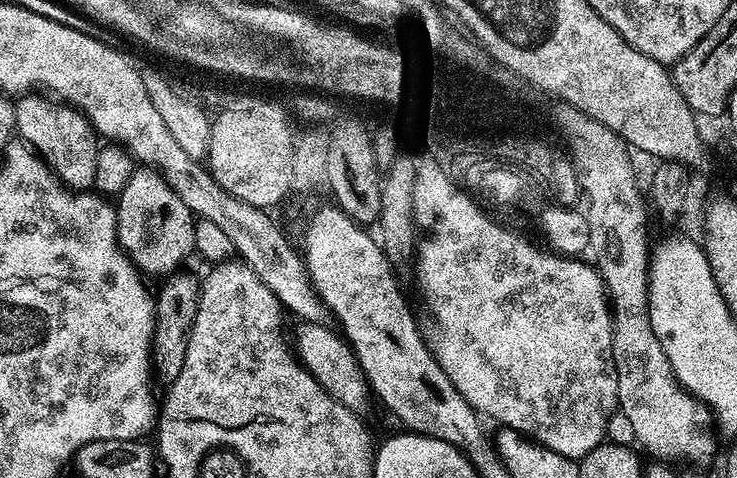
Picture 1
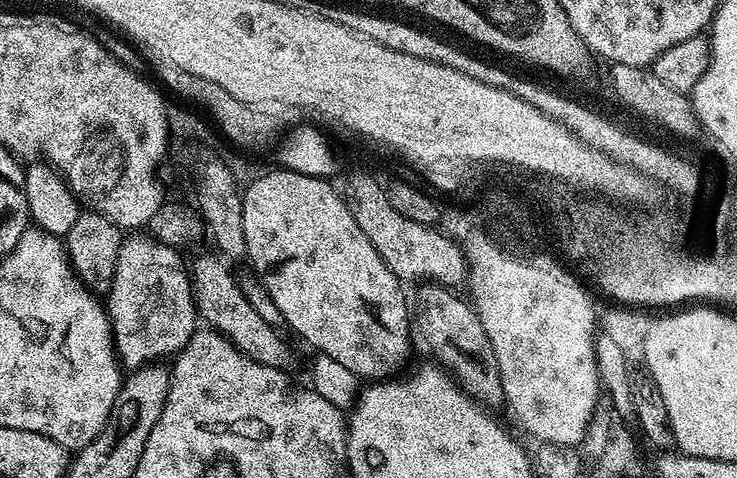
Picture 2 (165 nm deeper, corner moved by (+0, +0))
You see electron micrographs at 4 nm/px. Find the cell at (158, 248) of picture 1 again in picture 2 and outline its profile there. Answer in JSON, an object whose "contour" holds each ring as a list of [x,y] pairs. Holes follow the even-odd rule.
{"contour":[[[132,234],[120,245],[114,278],[110,285],[112,297],[106,300],[108,318],[112,321],[112,336],[116,341],[116,355],[125,369],[135,370],[145,364],[167,361],[183,352],[190,338],[198,330],[196,298],[192,295],[189,265],[171,248],[171,243],[148,234]]]}

